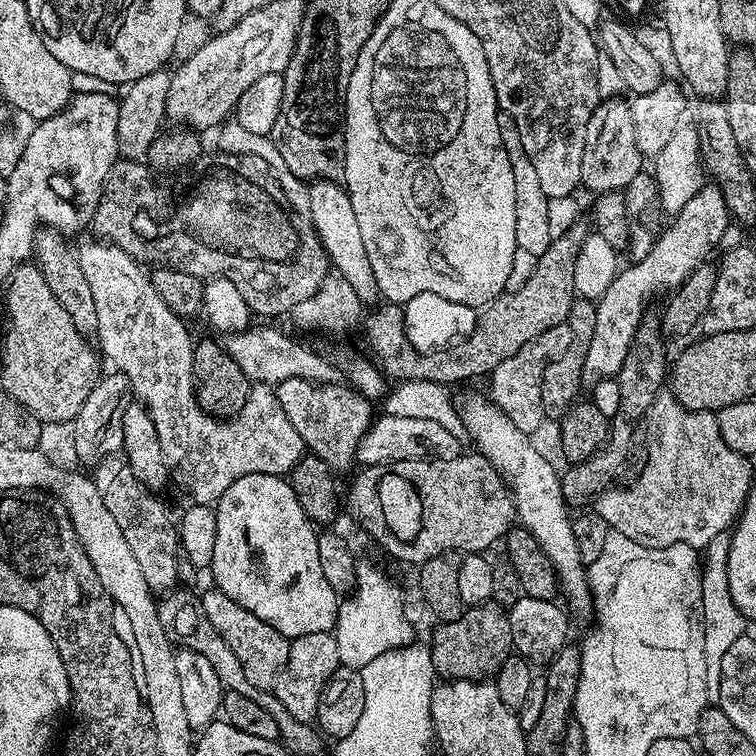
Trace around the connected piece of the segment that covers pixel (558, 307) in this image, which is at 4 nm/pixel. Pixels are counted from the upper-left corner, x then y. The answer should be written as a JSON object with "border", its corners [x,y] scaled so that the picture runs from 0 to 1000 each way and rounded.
{"border":[[[753,295],[731,316],[722,336],[709,340],[706,357],[689,381],[676,382],[657,397],[649,397],[631,417],[626,439],[583,464],[557,468],[542,455],[534,435],[533,411],[499,406],[492,410],[499,413],[487,413],[480,419],[479,435],[481,434],[481,450],[492,464],[491,475],[519,505],[562,503],[599,511],[598,508],[608,508],[623,497],[644,499],[659,484],[659,479],[675,474],[675,468],[685,468],[685,463],[690,463],[696,452],[750,425],[759,396],[759,341],[780,307],[776,295],[767,295]]]}

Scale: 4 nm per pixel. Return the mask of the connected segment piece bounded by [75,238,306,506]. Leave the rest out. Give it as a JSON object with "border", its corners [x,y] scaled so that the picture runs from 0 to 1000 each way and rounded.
{"border":[[[131,315],[120,316],[107,328],[102,327],[99,336],[103,352],[108,352],[108,362],[119,378],[119,390],[124,393],[124,410],[130,415],[130,431],[124,444],[126,448],[132,448],[131,464],[140,476],[143,470],[147,485],[172,500],[176,525],[189,534],[198,548],[198,558],[204,558],[204,569],[209,569],[209,585],[220,606],[226,639],[233,639],[250,656],[250,663],[280,669],[294,659],[299,647],[315,638],[315,632],[325,632],[325,627],[380,631],[388,616],[403,603],[405,594],[399,574],[389,569],[384,553],[378,553],[373,537],[368,537],[364,512],[335,507],[328,516],[325,537],[320,537],[320,542],[315,542],[310,552],[291,554],[269,545],[259,529],[254,499],[257,448],[249,442],[243,431],[245,425],[230,417],[220,405],[220,399],[214,399],[214,394],[209,394],[209,384],[204,384],[201,366],[184,344],[179,344],[156,325]]]}

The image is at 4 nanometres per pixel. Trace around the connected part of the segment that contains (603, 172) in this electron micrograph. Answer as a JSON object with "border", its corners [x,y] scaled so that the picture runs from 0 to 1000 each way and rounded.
{"border":[[[795,131],[780,161],[775,161],[775,193],[770,198],[769,245],[779,249],[783,257],[820,254],[829,250],[839,235],[848,231],[849,208],[844,198],[844,183],[839,183],[839,156],[836,140],[829,131]]]}

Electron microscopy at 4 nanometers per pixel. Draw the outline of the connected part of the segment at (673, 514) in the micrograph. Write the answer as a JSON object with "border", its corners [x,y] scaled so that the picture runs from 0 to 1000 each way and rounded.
{"border":[[[874,517],[873,524],[865,526],[865,537],[860,537],[854,552],[856,561],[857,610],[848,630],[835,643],[806,643],[794,652],[798,661],[825,664],[825,677],[804,677],[804,697],[817,706],[828,706],[828,712],[849,722],[880,725],[911,720],[915,725],[930,728],[944,712],[959,708],[972,694],[984,672],[984,660],[997,643],[996,610],[960,590],[950,569],[947,546],[907,542],[888,517]]]}

